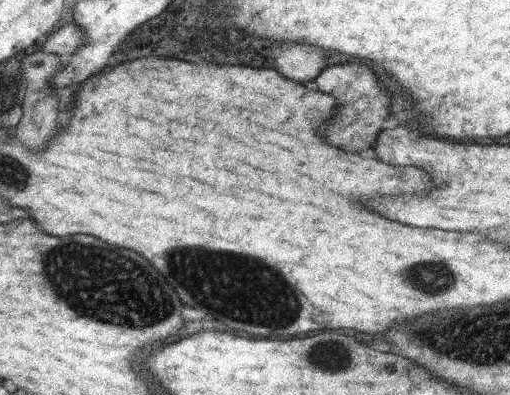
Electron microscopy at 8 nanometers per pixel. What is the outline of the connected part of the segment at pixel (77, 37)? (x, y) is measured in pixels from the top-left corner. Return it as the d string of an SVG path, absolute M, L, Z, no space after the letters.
M74 22L65 23L46 39L40 51L66 58L85 42L84 31Z

